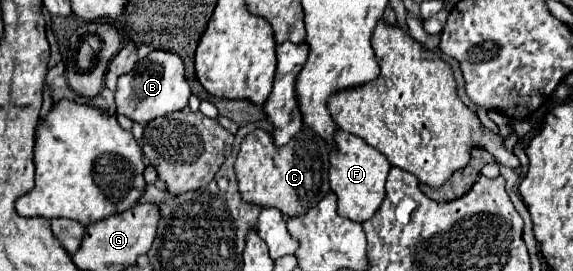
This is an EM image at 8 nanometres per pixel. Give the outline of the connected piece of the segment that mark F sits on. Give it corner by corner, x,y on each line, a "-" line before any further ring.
344,130
334,132
334,146
330,150
330,188
338,196
338,214
354,222
372,218
384,200
384,182
390,170
390,162
378,154
372,146
366,146
362,138
346,134

